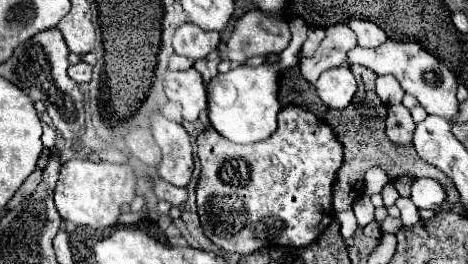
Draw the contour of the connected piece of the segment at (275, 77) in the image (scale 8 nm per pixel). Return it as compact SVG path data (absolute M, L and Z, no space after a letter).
M291 19L289 29L293 33L291 45L281 53L279 61L275 63L263 63L259 67L239 65L227 73L219 73L215 81L207 85L207 97L209 97L209 121L211 125L229 141L235 143L257 143L267 139L277 129L277 115L281 111L279 105L279 83L283 73L299 65L299 49L307 37L307 23L301 19Z

